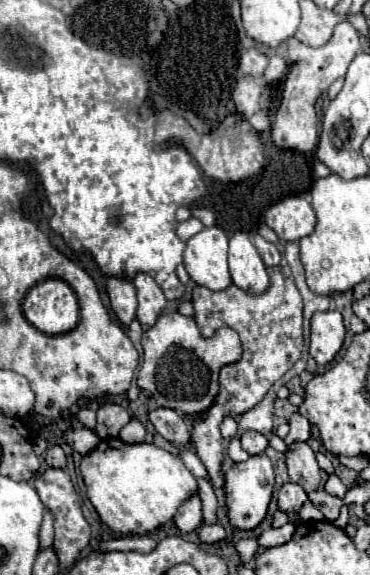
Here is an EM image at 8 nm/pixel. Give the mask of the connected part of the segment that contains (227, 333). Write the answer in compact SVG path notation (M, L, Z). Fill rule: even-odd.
M179 312L161 314L157 322L143 332L143 364L137 374L137 384L159 406L173 408L183 414L201 414L211 406L219 392L217 380L223 364L239 360L241 342L231 328L221 328L211 338L203 338L193 318Z

